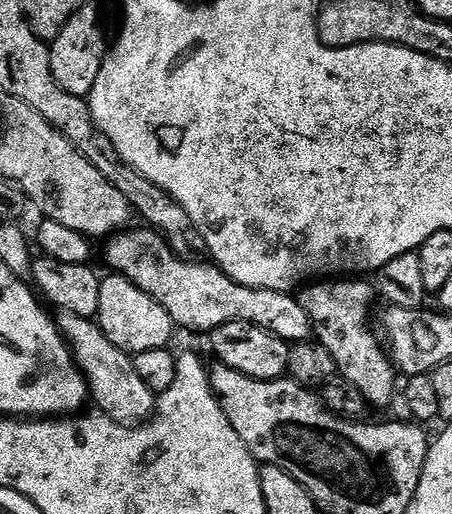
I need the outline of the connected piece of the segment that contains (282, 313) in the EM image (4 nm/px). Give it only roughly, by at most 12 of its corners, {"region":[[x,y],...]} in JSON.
{"region":[[157,230],[104,242],[116,276],[163,303],[178,330],[263,327],[313,337],[292,292],[235,283],[178,257]]}

